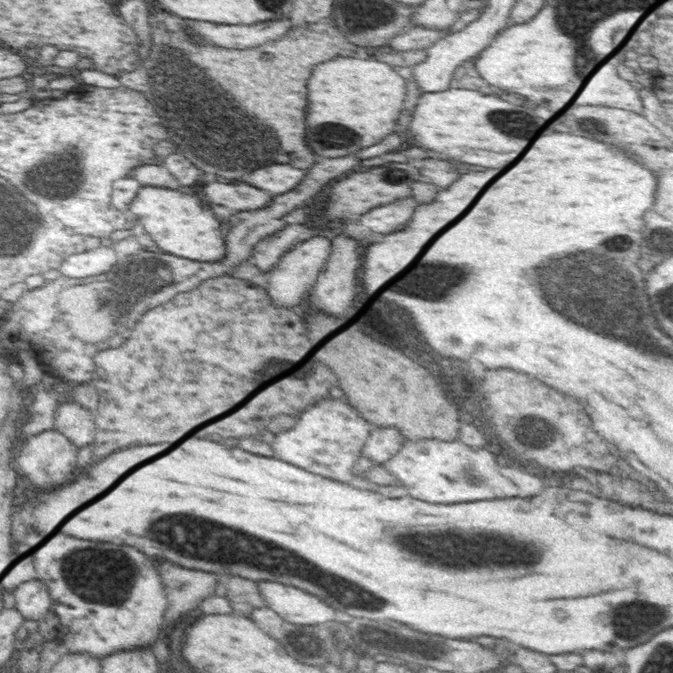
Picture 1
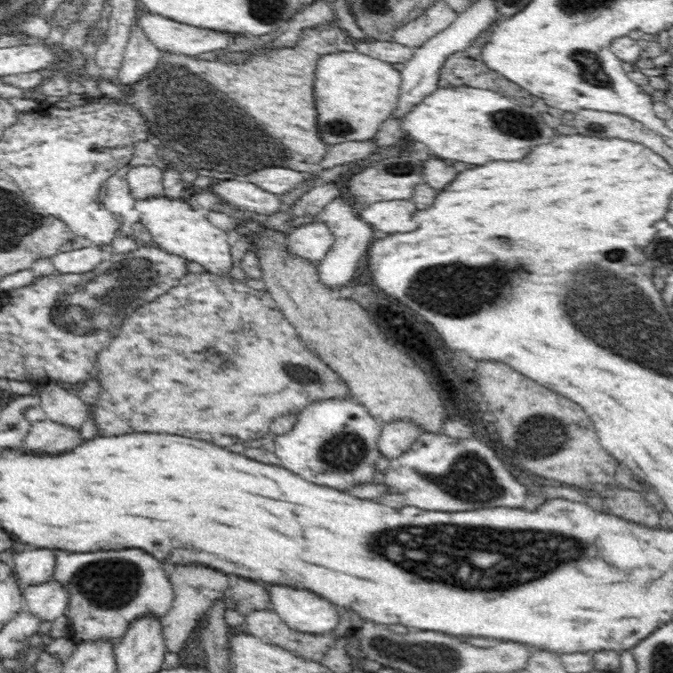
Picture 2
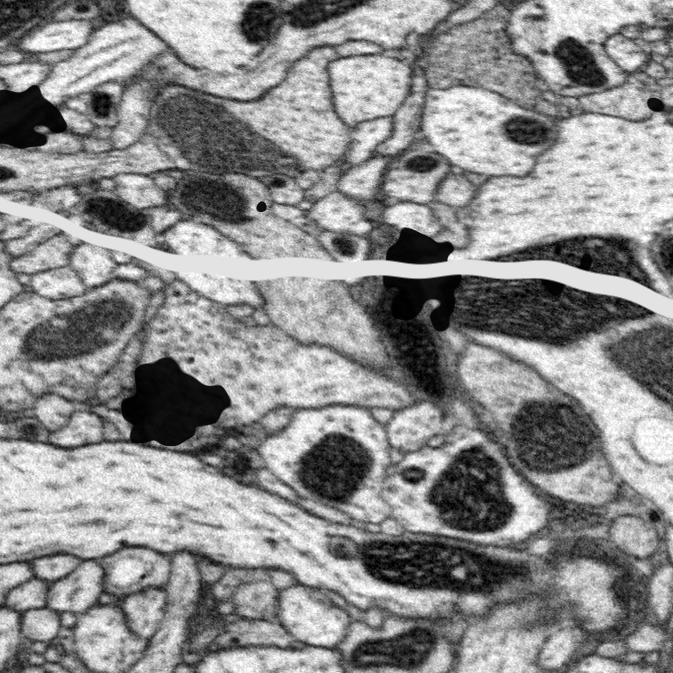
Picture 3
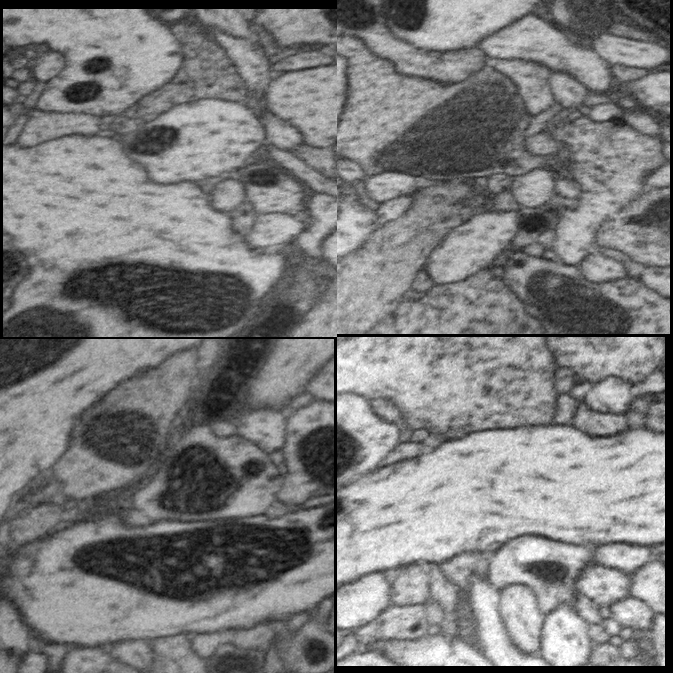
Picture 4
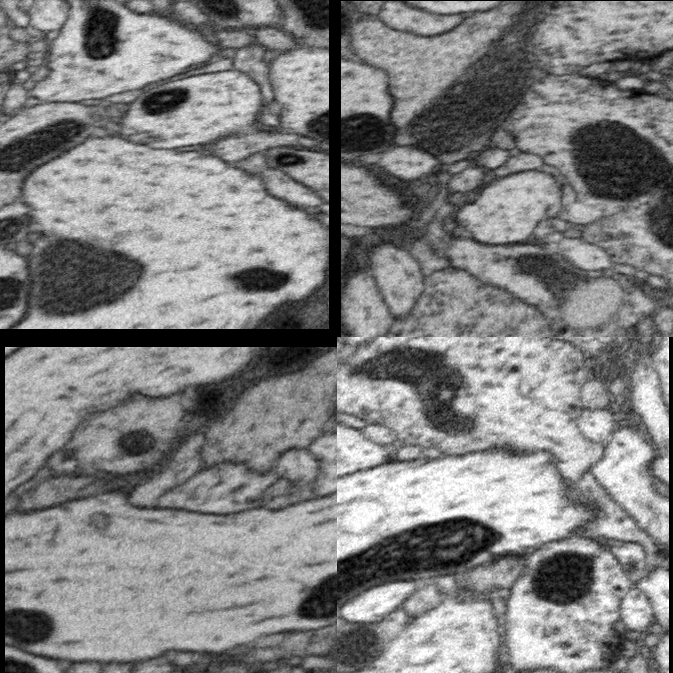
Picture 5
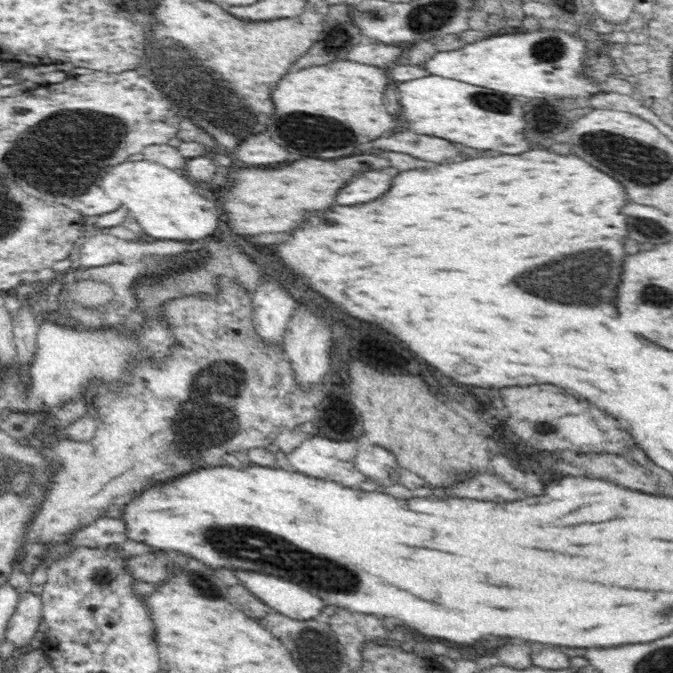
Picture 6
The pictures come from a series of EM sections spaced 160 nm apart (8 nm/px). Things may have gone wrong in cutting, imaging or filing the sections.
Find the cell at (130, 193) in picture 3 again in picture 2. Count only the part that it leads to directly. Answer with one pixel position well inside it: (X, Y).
(146, 182)

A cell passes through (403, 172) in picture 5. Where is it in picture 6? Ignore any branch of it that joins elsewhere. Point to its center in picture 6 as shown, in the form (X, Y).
(257, 151)

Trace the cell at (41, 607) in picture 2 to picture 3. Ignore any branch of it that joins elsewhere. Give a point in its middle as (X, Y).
(78, 592)

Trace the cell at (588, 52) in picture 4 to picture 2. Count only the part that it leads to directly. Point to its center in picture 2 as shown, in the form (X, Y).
(170, 37)

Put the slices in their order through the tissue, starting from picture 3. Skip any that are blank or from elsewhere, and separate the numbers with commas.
3, 4, 2, 1, 5, 6

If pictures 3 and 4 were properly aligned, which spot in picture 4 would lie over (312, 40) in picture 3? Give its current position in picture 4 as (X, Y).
(358, 40)

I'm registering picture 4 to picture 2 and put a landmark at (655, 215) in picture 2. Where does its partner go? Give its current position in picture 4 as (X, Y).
(19, 223)

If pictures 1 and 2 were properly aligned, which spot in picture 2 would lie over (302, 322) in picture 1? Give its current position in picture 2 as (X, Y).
(295, 314)

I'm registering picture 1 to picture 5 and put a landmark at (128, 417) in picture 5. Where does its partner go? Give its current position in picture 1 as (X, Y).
(545, 402)

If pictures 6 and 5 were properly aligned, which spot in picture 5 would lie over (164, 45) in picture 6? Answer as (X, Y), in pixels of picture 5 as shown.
(512, 45)

